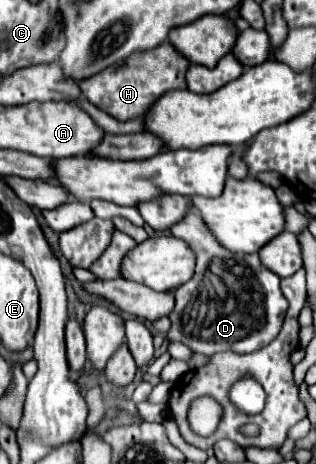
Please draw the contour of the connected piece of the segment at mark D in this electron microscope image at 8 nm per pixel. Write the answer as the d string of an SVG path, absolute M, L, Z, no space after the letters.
M188 213L188 217L170 231L174 237L186 241L196 251L196 273L186 285L174 291L176 307L170 313L172 329L168 331L168 341L180 341L202 355L212 355L218 351L250 353L268 345L278 335L288 309L288 301L280 291L280 277L262 265L258 253L232 253L222 249L204 219L196 213Z

